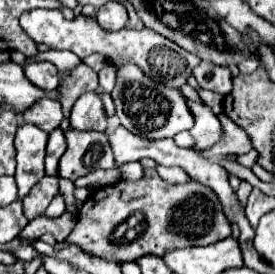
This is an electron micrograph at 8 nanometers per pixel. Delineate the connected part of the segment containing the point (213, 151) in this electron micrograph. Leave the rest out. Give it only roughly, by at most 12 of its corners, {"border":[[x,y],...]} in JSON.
{"border":[[225,113],[217,117],[221,141],[199,151],[205,159],[247,153],[247,133]]}

